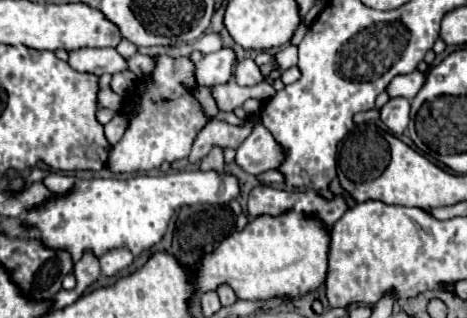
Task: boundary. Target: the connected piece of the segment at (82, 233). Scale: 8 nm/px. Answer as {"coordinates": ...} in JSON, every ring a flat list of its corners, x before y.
{"coordinates":[[181,170,181,172,167,172,161,176,135,176,129,180,111,180,111,178,99,178,99,180,77,180,73,184,73,190,69,196,59,198,55,202,45,204,41,210,29,210,23,218,27,224,37,226,41,230,41,240,45,246,51,246,53,250,71,250,71,256,75,262,81,258,85,250,91,250,95,256,101,256,103,252,111,248,129,248,135,256,143,250,149,250,153,244,157,244,165,228,173,216,173,212,185,204,201,204,201,202,221,202,227,204,239,196,239,178,227,172,217,170]]}

